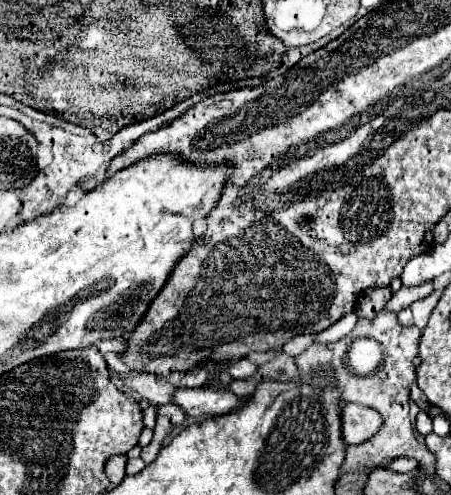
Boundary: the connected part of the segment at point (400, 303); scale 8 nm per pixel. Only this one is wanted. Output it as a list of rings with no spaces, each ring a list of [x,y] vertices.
[[[428,281],[428,283],[420,285],[420,287],[412,287],[412,289],[402,287],[398,293],[394,293],[394,295],[392,295],[392,299],[386,303],[386,307],[384,307],[384,309],[386,309],[386,311],[392,311],[392,313],[398,313],[398,311],[406,309],[410,303],[414,303],[414,301],[418,301],[418,299],[422,299],[422,297],[430,295],[432,291],[434,291],[432,281]]]

